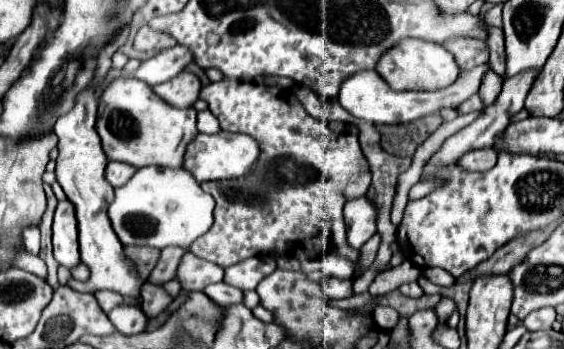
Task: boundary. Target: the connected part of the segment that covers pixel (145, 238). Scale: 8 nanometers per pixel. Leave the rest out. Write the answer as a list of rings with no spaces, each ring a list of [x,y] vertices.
[[[142,167],[130,181],[114,191],[108,217],[124,245],[146,245],[164,249],[168,245],[190,247],[212,227],[214,199],[200,189],[200,183],[186,169]]]

